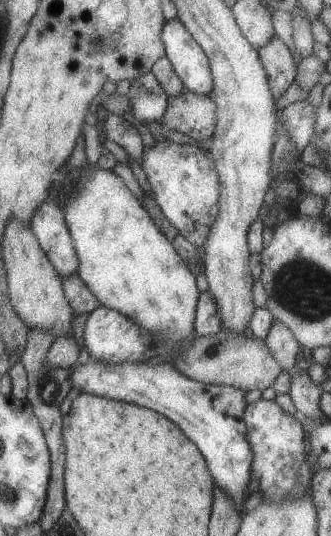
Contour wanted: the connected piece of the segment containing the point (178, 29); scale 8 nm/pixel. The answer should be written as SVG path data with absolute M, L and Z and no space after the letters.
M177 17L165 20L160 37L165 57L183 86L192 93L207 95L212 87L208 58L185 26Z

